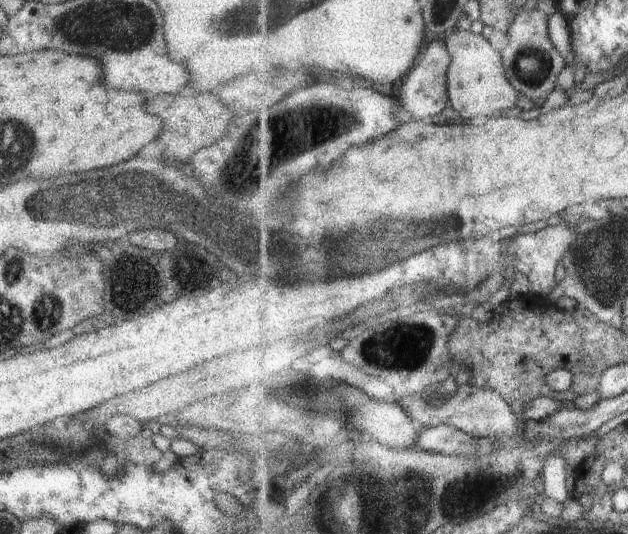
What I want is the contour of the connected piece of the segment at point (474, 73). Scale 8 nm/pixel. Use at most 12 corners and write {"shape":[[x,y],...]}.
{"shape":[[472,30],[447,35],[452,104],[464,118],[518,106],[503,52]]}

